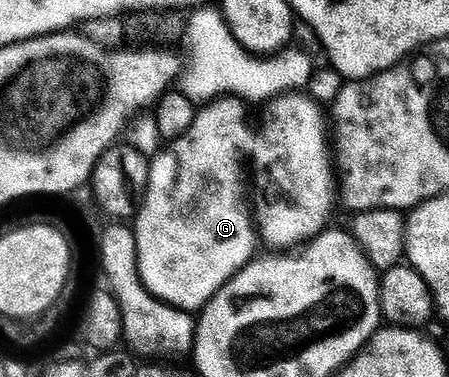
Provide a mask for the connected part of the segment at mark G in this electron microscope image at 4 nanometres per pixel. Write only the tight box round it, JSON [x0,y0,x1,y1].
[132,96,260,312]

